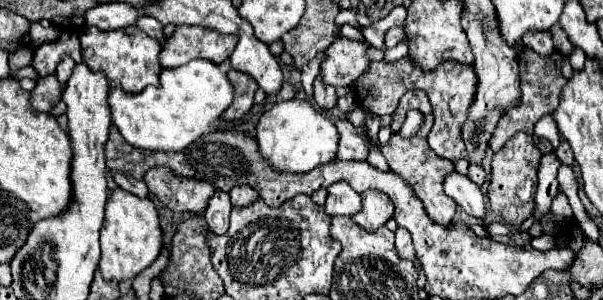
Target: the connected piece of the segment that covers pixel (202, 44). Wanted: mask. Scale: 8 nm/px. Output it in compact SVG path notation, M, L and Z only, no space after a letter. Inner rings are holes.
M181 25L171 37L167 37L159 61L161 67L185 65L191 59L207 59L223 63L235 49L237 35L223 35L211 27Z

